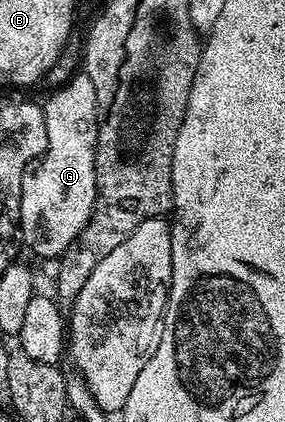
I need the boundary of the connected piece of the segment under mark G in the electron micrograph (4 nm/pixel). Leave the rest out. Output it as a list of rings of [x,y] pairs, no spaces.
[[[79,72],[57,87],[54,94],[44,102],[44,128],[46,129],[46,150],[41,158],[27,169],[22,181],[20,196],[20,220],[22,221],[22,236],[25,249],[38,254],[39,259],[57,258],[61,256],[80,236],[80,232],[90,223],[90,214],[94,211],[96,200],[96,171],[94,171],[94,149],[98,143],[98,101],[96,100],[96,84],[84,72]]]

